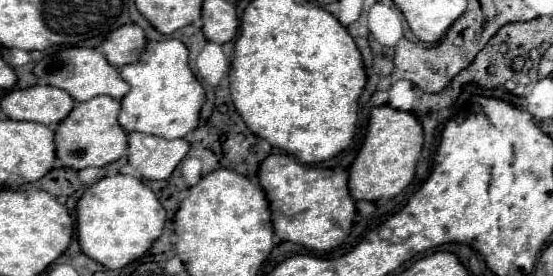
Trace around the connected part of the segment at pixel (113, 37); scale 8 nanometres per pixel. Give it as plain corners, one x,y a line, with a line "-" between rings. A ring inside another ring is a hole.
128,23
110,31
98,49
112,67
120,69
128,63
136,63
136,59
144,51
144,45
144,31
138,25

